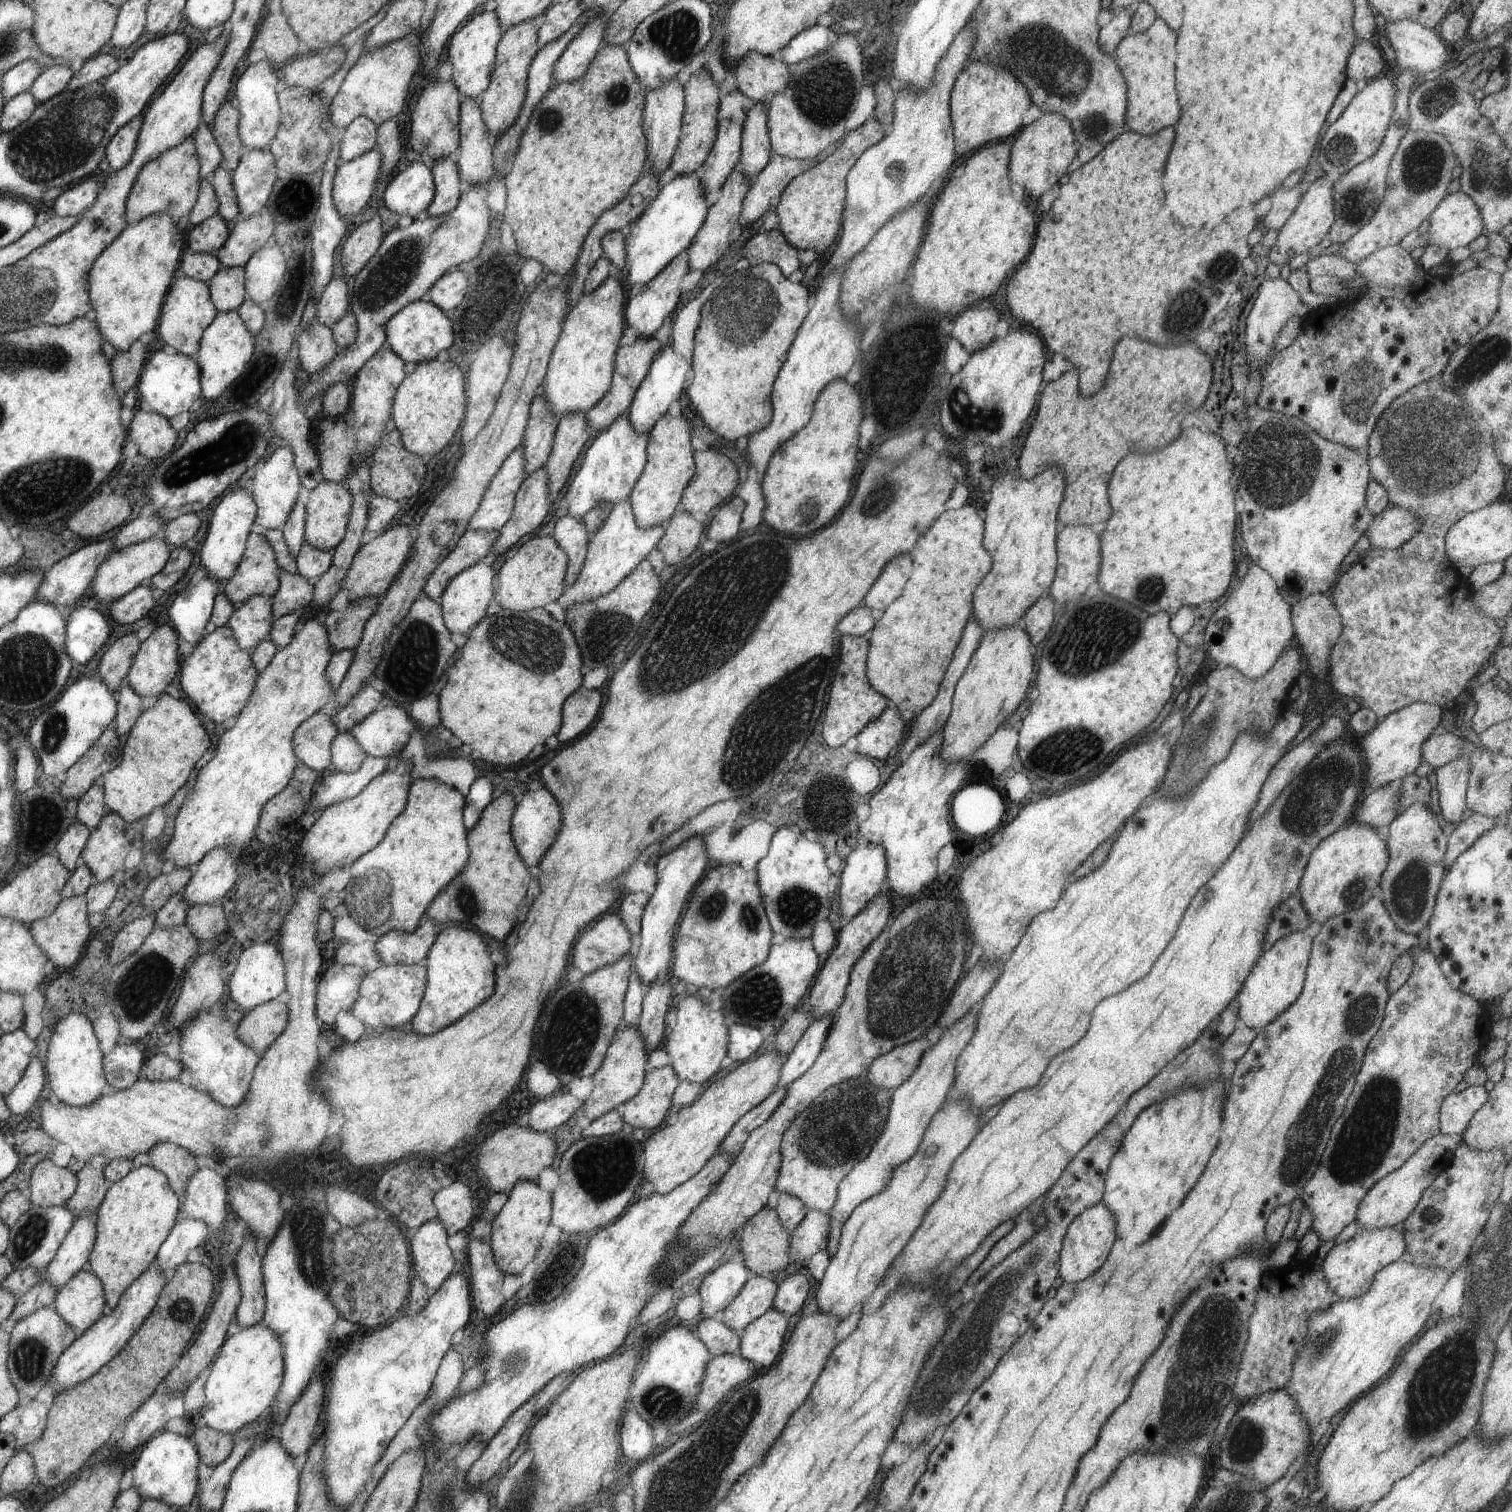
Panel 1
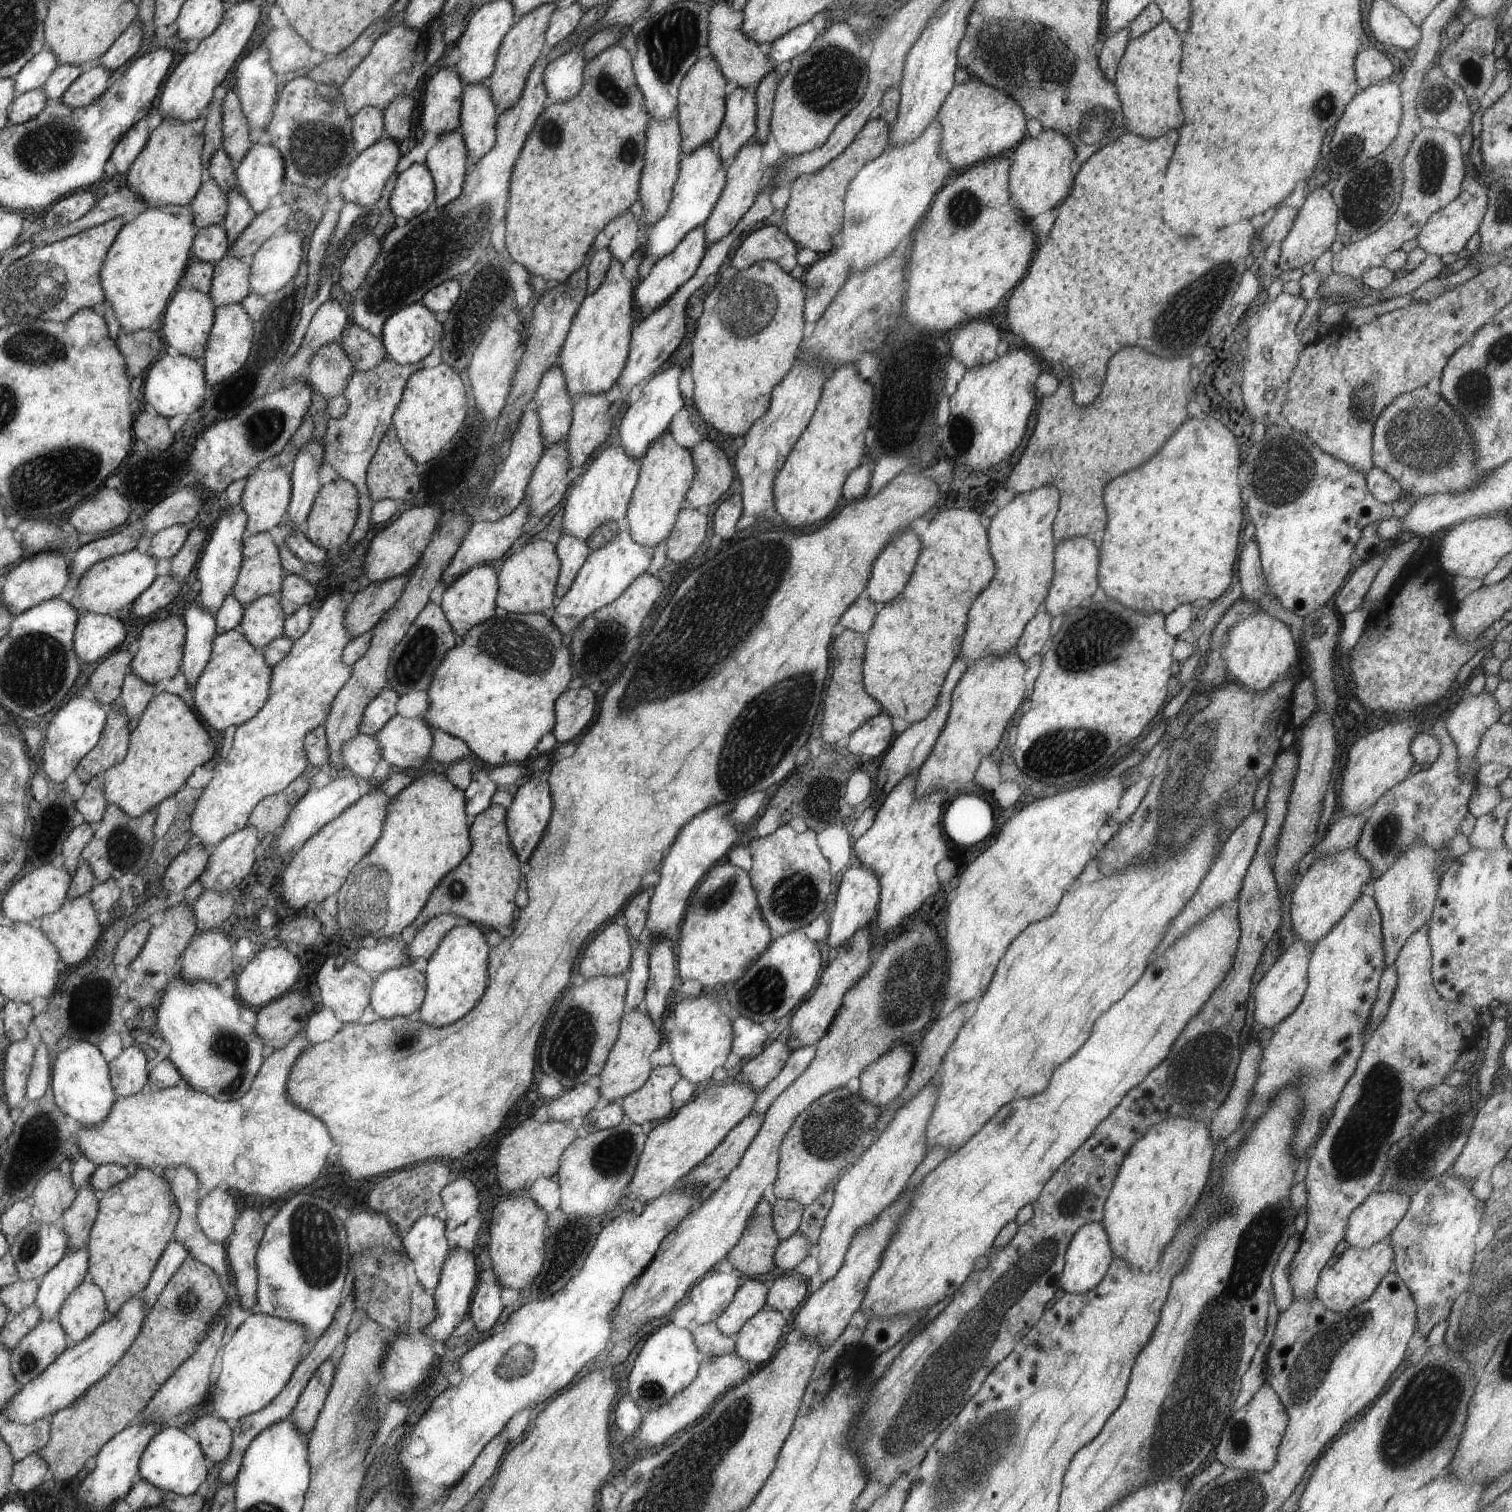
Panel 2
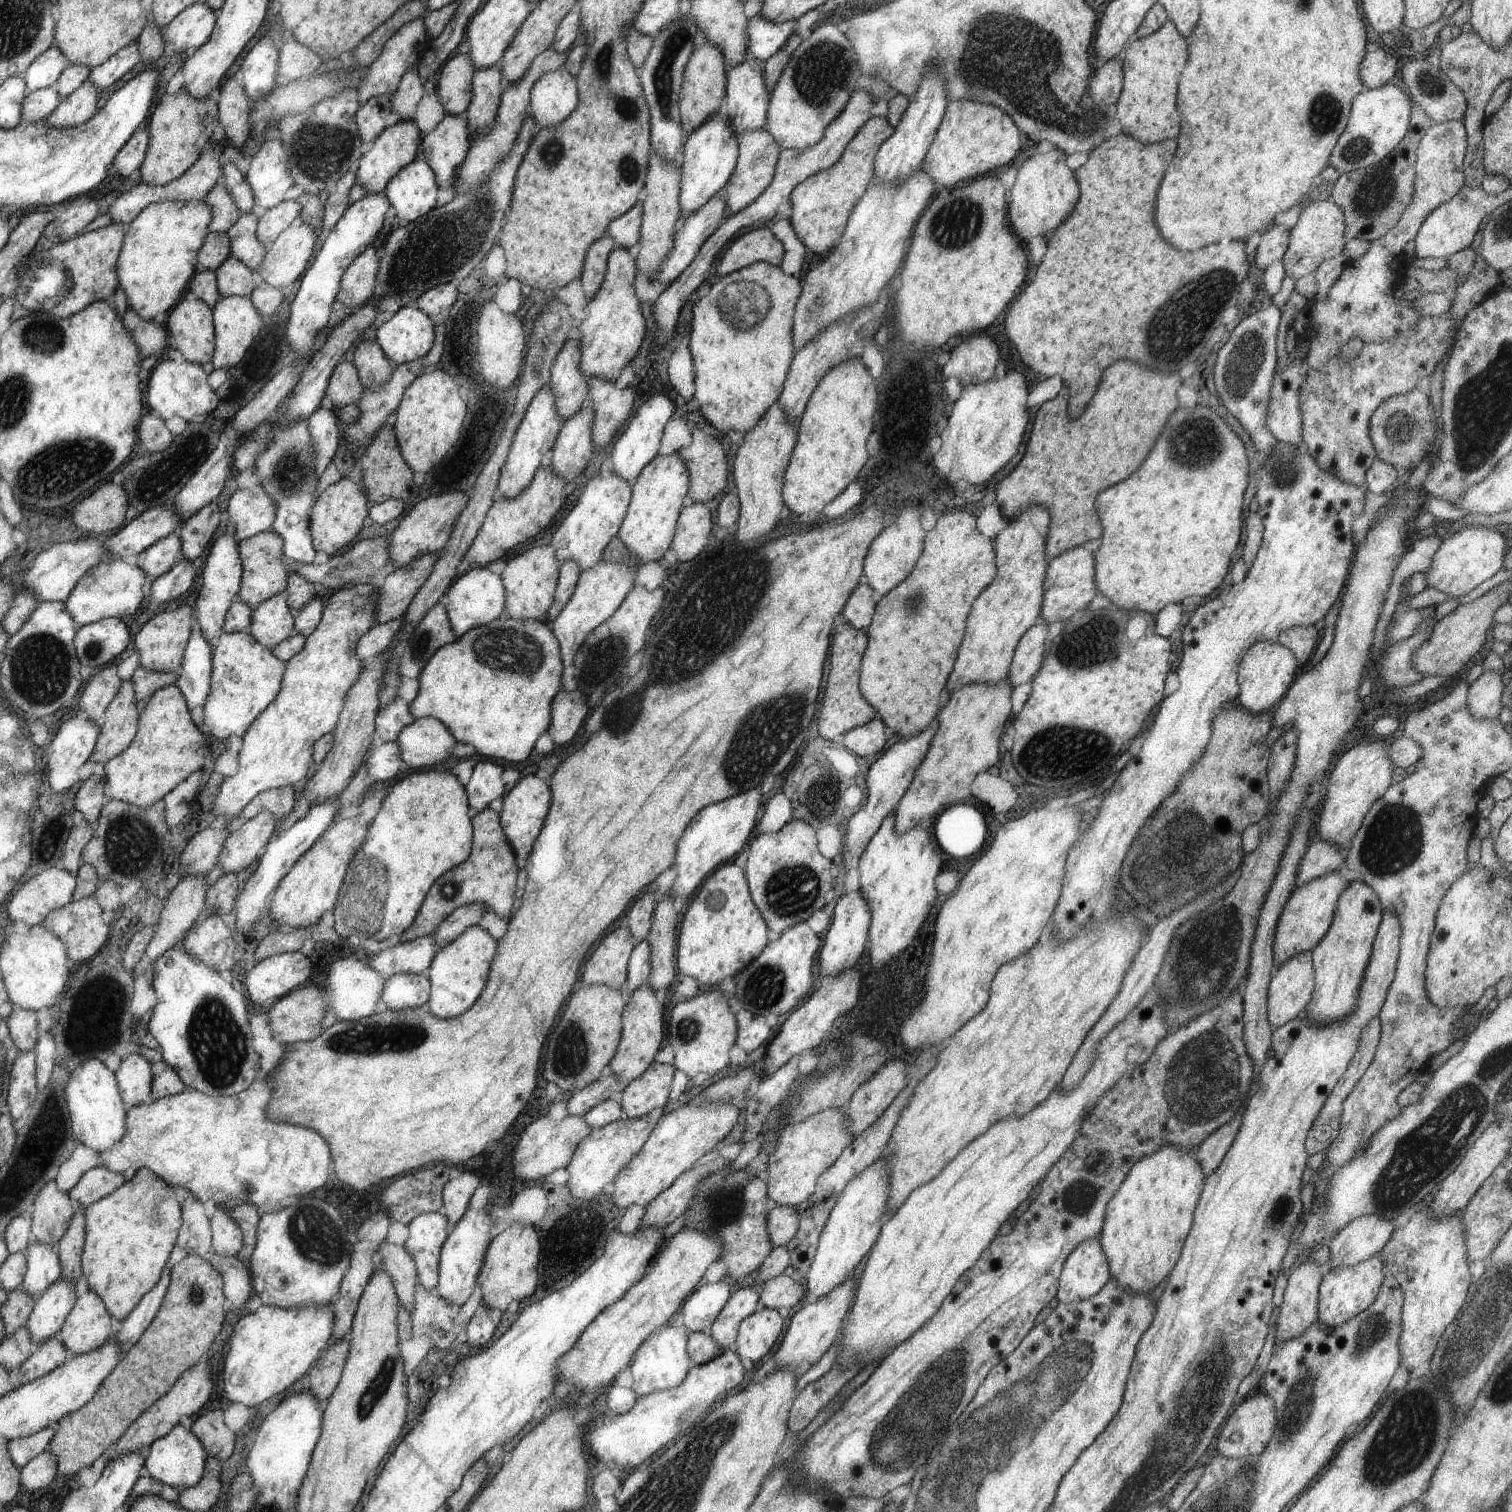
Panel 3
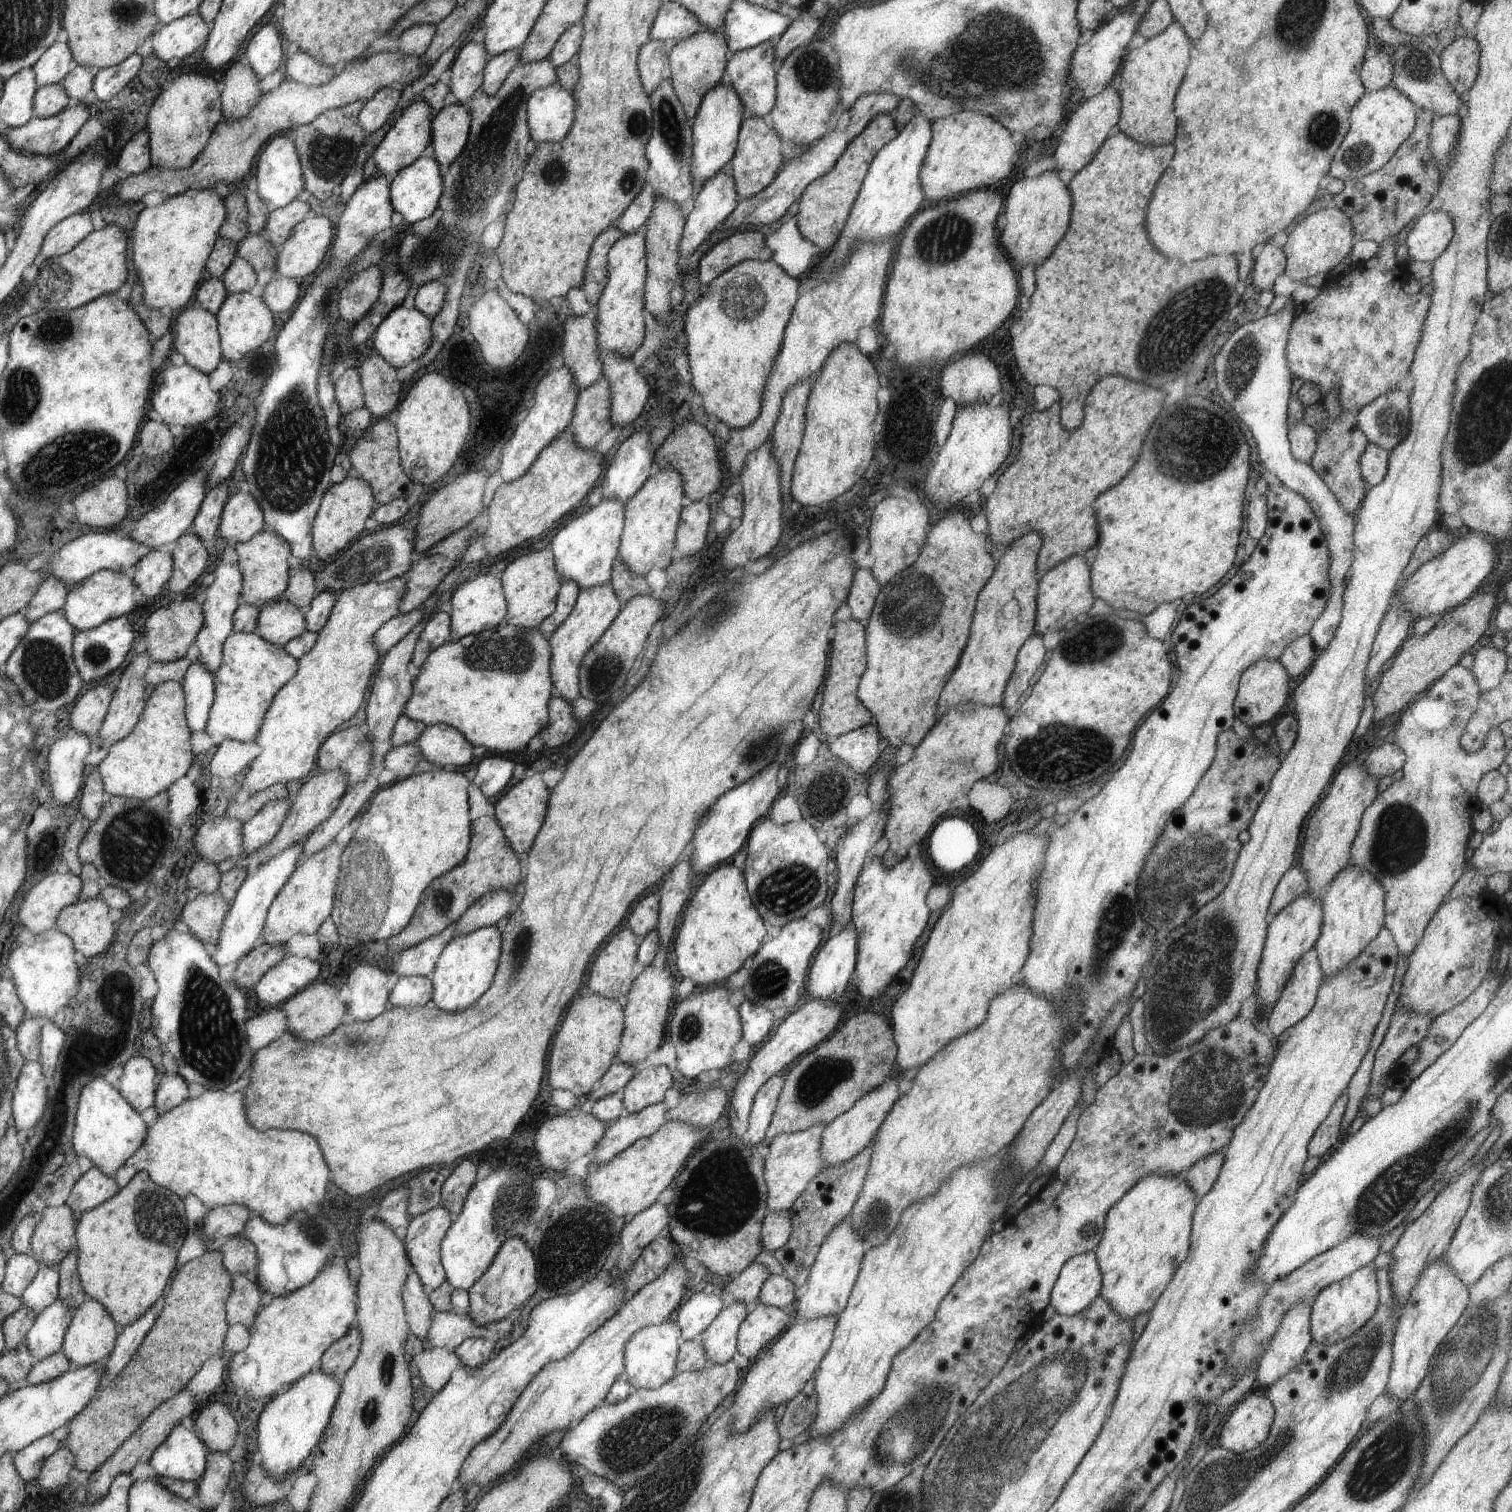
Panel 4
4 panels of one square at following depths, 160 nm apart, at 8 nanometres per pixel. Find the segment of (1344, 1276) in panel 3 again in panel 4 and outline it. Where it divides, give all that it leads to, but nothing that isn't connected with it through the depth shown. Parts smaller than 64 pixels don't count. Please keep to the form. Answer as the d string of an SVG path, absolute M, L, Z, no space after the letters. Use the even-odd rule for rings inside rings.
M1372 1264L1359 1268L1318 1293L1311 1306L1311 1338L1318 1344L1332 1346L1352 1336L1366 1324L1379 1307L1377 1270Z

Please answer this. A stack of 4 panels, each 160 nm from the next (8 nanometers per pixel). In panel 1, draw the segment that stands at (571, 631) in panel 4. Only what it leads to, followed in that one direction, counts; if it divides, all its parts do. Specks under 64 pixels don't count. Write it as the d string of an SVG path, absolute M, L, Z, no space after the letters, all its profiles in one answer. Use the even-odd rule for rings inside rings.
M627 499L624 503L615 504L612 512L604 521L602 528L589 537L587 555L579 572L576 582L566 587L564 594L558 599L558 606L568 611L575 605L589 603L601 596L608 595L618 587L646 558L650 558L650 551L657 548L665 531L660 525L642 529L633 513L633 505Z

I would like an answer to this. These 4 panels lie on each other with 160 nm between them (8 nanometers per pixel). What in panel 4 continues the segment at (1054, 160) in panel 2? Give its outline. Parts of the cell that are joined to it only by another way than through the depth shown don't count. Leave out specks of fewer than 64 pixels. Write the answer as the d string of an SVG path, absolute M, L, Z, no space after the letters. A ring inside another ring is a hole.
M1056 170L1046 171L1041 176L1020 180L1012 186L1006 202L1003 202L999 242L1016 270L1026 267L1026 264L1042 264L1068 230L1072 198L1058 173Z

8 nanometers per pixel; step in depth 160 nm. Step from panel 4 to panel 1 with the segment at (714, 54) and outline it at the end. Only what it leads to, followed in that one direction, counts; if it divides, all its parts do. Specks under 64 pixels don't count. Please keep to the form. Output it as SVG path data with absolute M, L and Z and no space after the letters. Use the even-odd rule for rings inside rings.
M703 67L698 74L691 74L684 86L685 93L685 114L684 124L679 140L678 152L674 156L671 168L676 175L687 175L697 172L698 168L705 163L709 152L713 150L716 142L716 126L718 122L718 104L720 104L720 90L716 80L706 67Z

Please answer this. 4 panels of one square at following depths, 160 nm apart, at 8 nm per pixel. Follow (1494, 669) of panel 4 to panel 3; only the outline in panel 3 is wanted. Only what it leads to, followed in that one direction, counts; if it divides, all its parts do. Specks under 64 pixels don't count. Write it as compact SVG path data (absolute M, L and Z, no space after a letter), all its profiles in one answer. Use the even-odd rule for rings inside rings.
M1484 669L1478 679L1469 684L1470 712L1479 719L1497 718L1503 708L1501 698L1506 689L1501 670Z

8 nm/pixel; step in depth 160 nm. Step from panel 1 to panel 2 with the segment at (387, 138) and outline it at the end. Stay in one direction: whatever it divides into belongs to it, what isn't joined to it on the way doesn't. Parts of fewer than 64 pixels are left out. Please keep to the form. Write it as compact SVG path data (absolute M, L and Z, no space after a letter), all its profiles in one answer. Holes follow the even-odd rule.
M412 93L396 95L396 98L383 110L385 119L384 135L397 140L399 144L410 134L412 114L416 110Z

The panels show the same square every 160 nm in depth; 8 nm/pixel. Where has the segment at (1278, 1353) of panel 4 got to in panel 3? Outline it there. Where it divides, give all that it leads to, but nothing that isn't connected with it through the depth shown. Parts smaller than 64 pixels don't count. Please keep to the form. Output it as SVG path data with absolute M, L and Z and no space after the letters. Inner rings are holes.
M1311 1260L1296 1268L1287 1279L1275 1326L1275 1344L1278 1347L1291 1338L1306 1333L1317 1322L1319 1286L1323 1279L1323 1270Z

